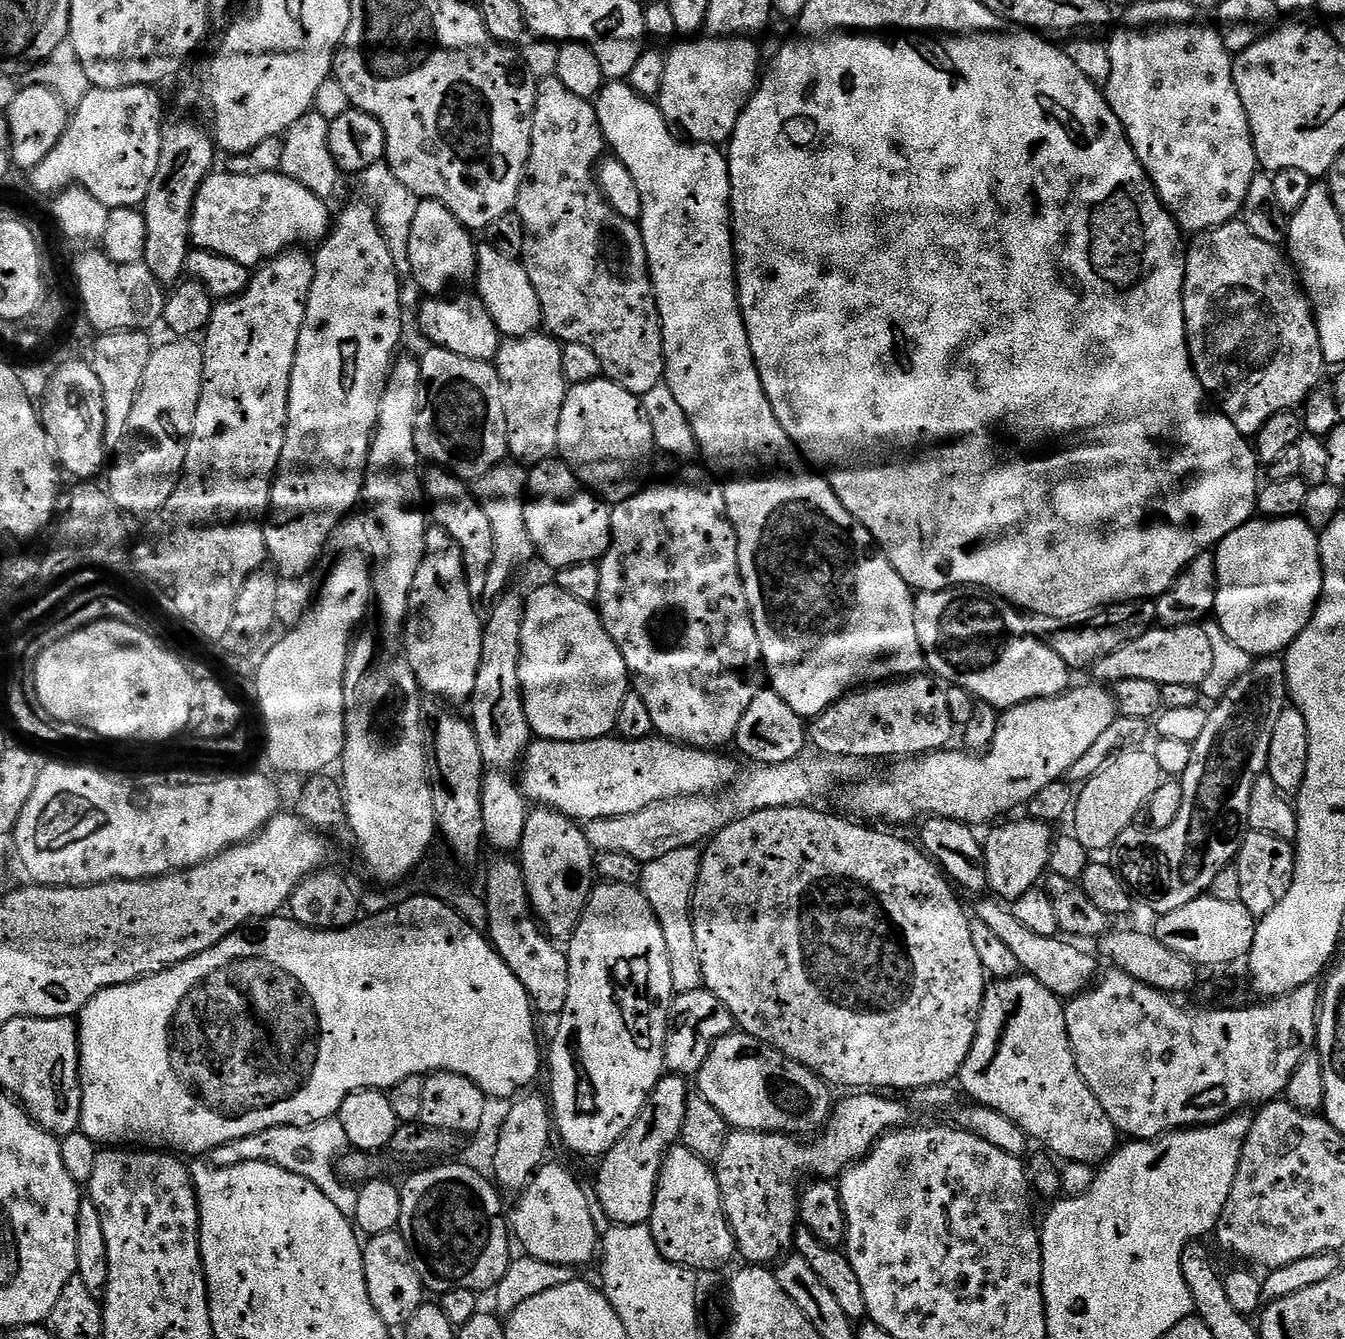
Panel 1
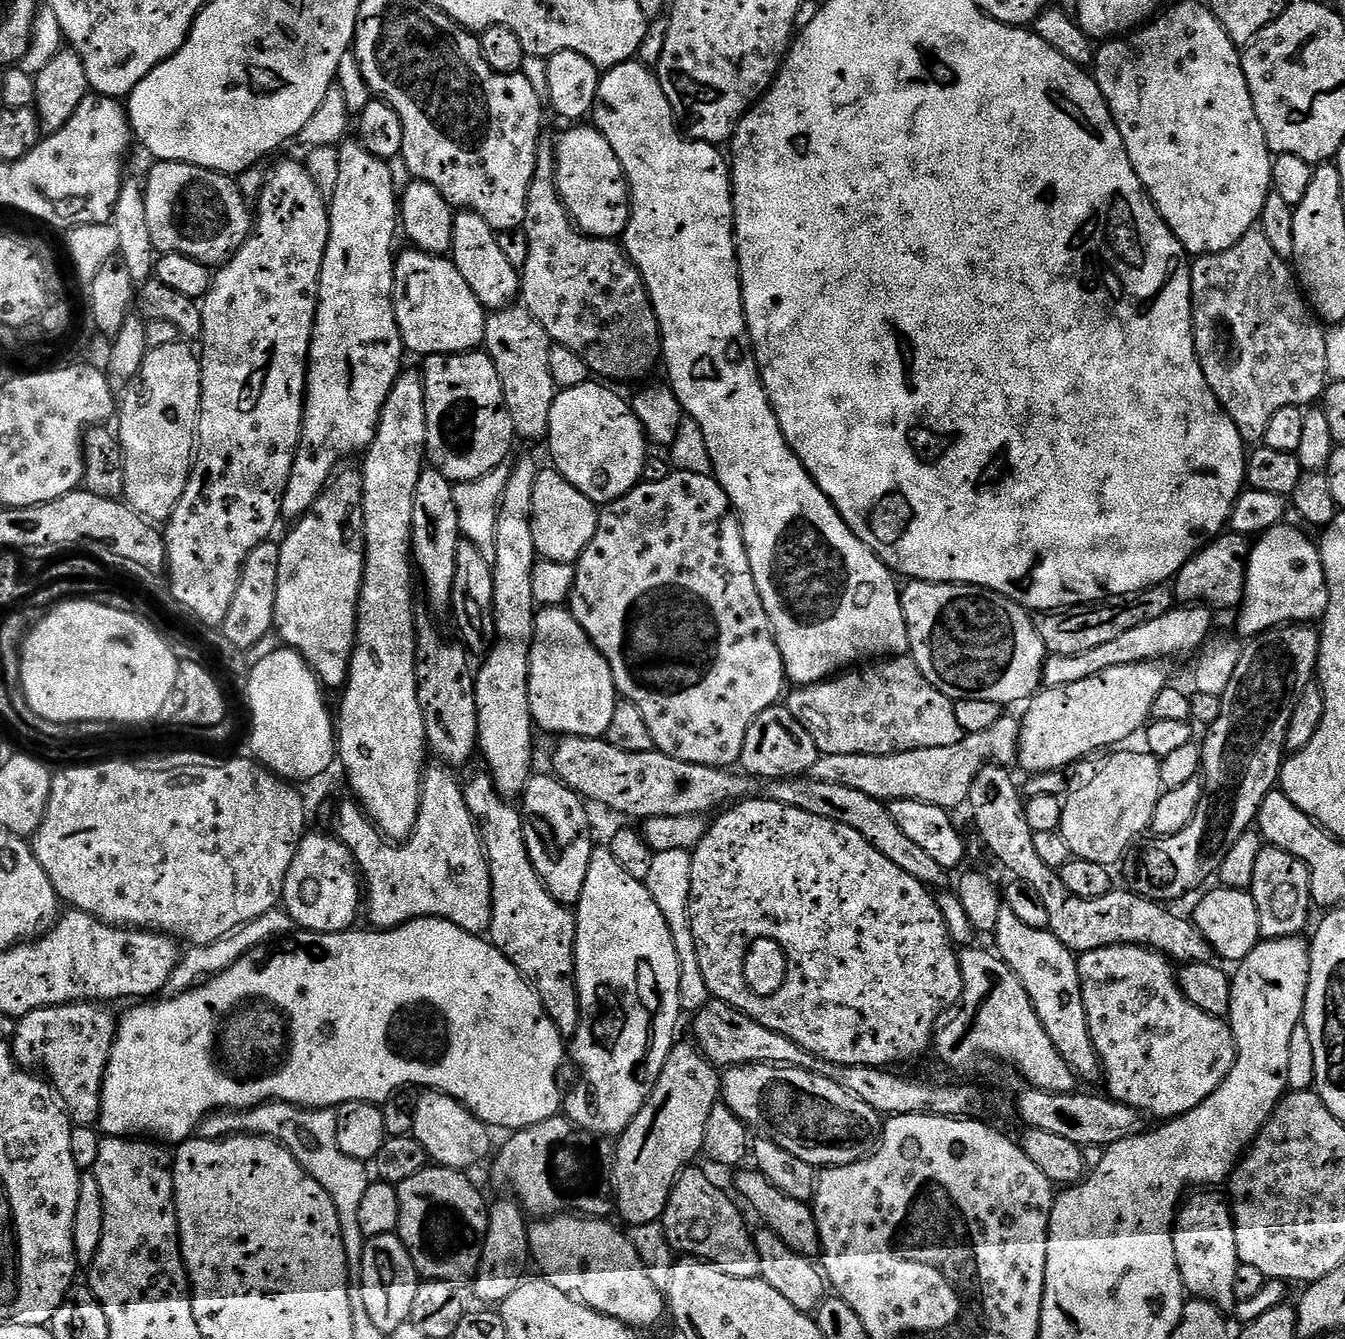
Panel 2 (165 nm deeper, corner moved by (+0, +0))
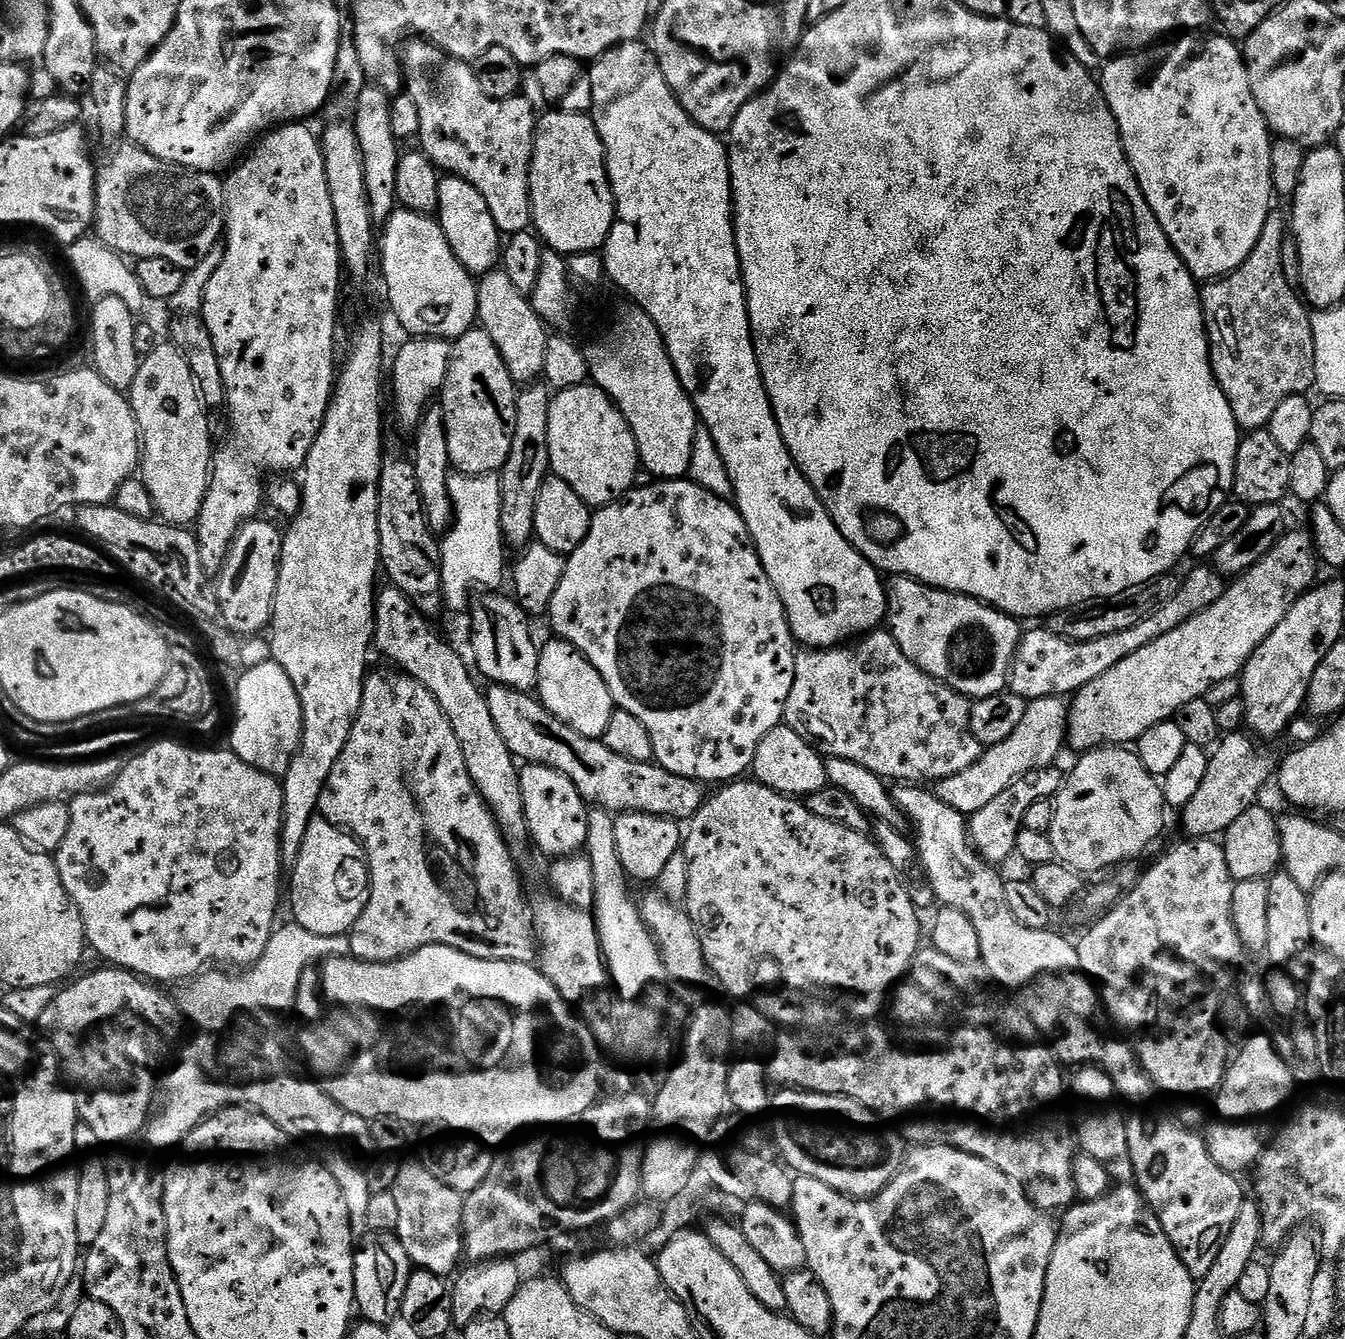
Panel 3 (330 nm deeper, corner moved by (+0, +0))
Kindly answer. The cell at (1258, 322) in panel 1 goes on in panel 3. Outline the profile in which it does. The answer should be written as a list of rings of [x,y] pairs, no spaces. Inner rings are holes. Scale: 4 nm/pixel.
[[[1273,210],[1266,218],[1266,226],[1262,226],[1258,246],[1254,246],[1250,258],[1230,275],[1205,283],[1200,293],[1212,369],[1218,386],[1222,386],[1222,394],[1226,394],[1230,402],[1230,410],[1234,410],[1236,425],[1245,433],[1267,429],[1278,405],[1291,396],[1311,393],[1316,383],[1312,317],[1305,301],[1282,270],[1282,242],[1289,232],[1289,217],[1285,213],[1283,216],[1280,210]]]

